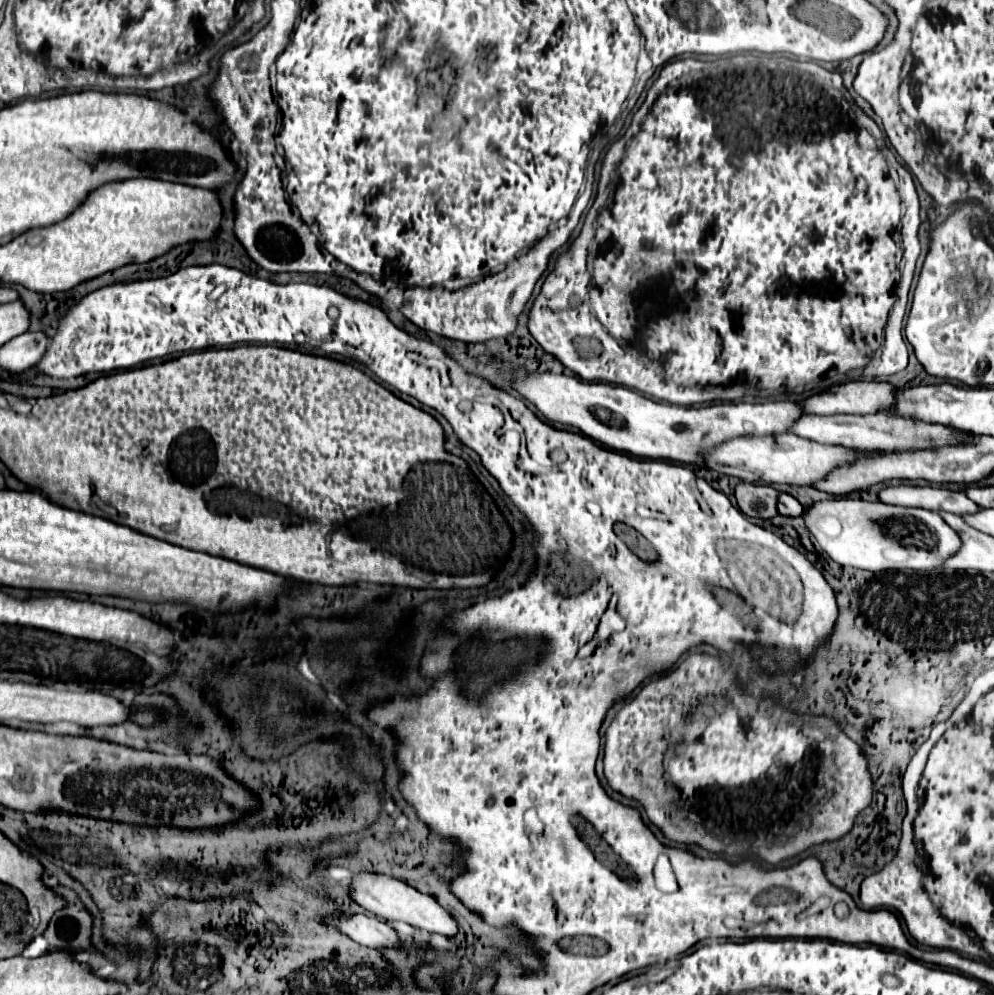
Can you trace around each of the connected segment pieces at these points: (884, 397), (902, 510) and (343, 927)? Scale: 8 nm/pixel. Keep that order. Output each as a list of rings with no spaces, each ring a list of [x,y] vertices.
[[[848,381],[842,385],[832,385],[830,389],[812,395],[802,401],[806,413],[834,415],[834,413],[878,413],[892,405],[892,393],[896,387],[880,381]]]
[[[834,499],[818,501],[802,515],[818,545],[840,565],[850,565],[866,571],[888,569],[916,569],[928,571],[944,565],[956,549],[960,549],[960,535],[942,521],[934,511],[886,505],[882,501],[870,503],[862,499]]]
[[[352,915],[348,919],[332,917],[332,919],[324,919],[324,921],[334,923],[350,939],[354,939],[356,943],[370,947],[370,949],[396,949],[396,945],[400,943],[398,933],[386,921],[380,921],[376,917]]]

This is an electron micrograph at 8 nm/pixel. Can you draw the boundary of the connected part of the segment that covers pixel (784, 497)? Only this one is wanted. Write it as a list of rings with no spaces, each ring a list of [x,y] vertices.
[[[782,493],[778,499],[778,513],[786,517],[800,517],[804,513],[804,507],[788,493]]]

